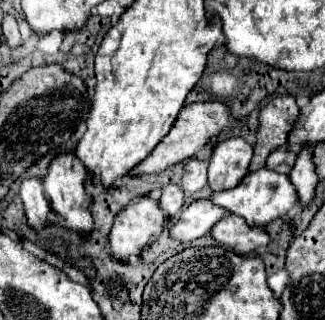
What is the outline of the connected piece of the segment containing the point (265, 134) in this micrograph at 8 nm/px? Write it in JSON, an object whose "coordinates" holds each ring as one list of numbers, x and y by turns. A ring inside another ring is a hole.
{"coordinates":[[284,94,274,98,262,112,260,112,260,128,254,144,254,158,250,164,250,170,266,168,266,158,276,148,282,148,286,144,286,138,290,136,290,130,294,130,294,122,298,120,300,108,294,100,294,96]]}

